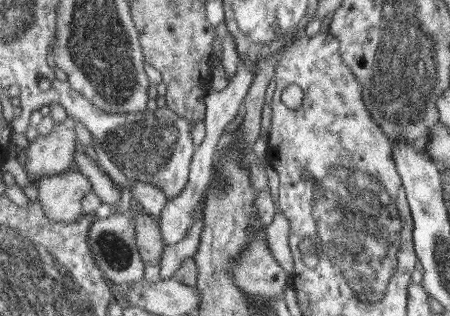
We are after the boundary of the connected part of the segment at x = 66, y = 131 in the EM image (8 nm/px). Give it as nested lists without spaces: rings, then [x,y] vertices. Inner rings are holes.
[[[68,119],[57,123],[49,135],[31,141],[26,149],[26,173],[35,180],[74,169],[76,137],[75,125]]]

